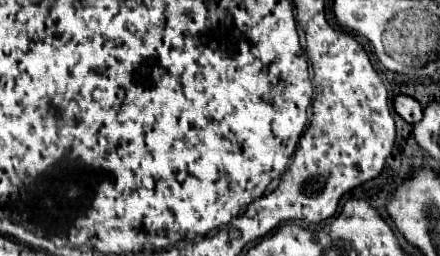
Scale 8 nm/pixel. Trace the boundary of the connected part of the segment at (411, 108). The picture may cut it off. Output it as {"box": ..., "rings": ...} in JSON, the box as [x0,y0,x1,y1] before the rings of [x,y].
{"box":[393,96,423,124],"rings":[[[395,96],[393,100],[393,106],[395,106],[395,112],[409,124],[417,124],[421,122],[423,118],[423,108],[419,106],[419,102],[411,96]]]}

